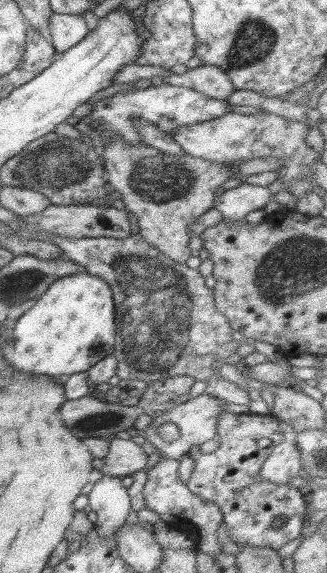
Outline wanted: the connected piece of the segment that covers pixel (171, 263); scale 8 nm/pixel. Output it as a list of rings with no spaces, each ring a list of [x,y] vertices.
[[[52,234],[50,242],[62,248],[68,260],[78,263],[84,271],[106,281],[113,291],[114,305],[117,311],[117,343],[114,345],[114,357],[117,361],[117,375],[120,378],[138,378],[153,382],[170,376],[190,376],[205,381],[206,395],[228,401],[228,403],[248,405],[252,398],[248,390],[218,379],[215,361],[227,361],[238,349],[239,342],[232,337],[233,329],[228,319],[218,311],[214,303],[214,293],[206,284],[198,268],[179,264],[168,255],[160,253],[154,245],[144,241],[139,234],[124,239],[93,237],[69,238]]]

